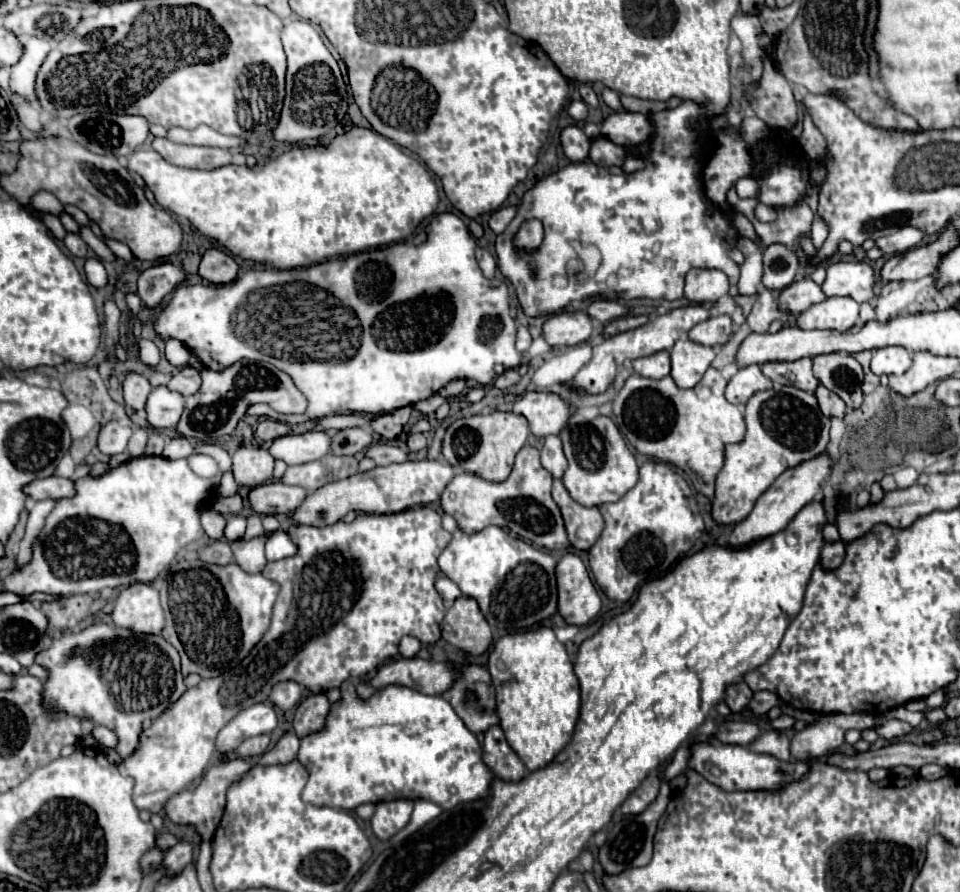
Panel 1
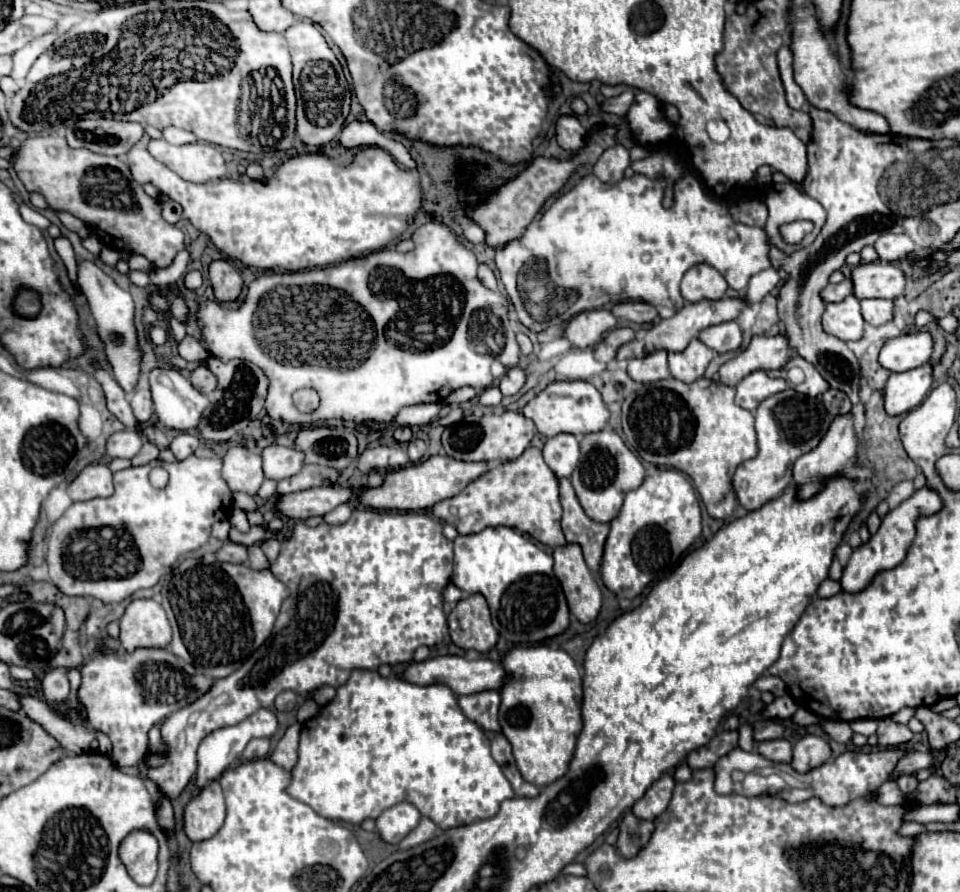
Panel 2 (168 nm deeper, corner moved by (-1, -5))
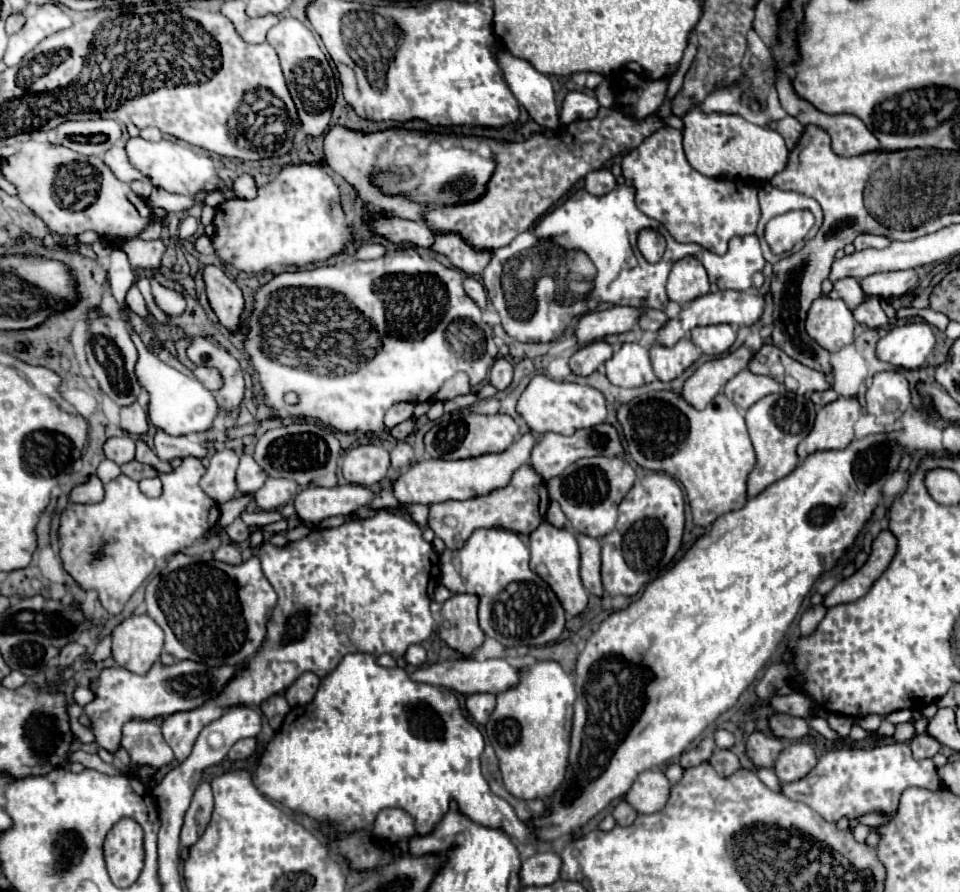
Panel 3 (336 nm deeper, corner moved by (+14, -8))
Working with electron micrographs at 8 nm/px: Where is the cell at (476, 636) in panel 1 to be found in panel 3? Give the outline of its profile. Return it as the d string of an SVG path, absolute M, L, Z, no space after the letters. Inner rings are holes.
M452 595L442 605L442 621L438 625L440 639L462 655L470 655L484 643L484 631L478 625L478 597Z

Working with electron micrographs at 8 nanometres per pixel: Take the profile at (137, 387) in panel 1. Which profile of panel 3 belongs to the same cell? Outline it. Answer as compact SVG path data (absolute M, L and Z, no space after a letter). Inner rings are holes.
M132 403L132 405L126 405L120 409L120 425L124 431L128 431L130 435L142 435L148 431L148 415L146 411L138 405L138 403Z

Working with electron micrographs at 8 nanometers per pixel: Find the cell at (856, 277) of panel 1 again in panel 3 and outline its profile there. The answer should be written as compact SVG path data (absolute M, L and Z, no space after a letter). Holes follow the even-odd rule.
M906 269L906 271L894 271L894 273L874 273L864 279L860 279L860 287L864 289L866 295L872 297L900 297L914 289L918 283L916 271Z

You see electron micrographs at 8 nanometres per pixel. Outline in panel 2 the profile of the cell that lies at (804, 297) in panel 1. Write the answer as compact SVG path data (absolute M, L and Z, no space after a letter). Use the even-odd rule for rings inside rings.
M845 278L843 282L839 284L829 284L825 290L823 290L823 300L825 302L843 302L847 296L853 294L853 282L851 278Z

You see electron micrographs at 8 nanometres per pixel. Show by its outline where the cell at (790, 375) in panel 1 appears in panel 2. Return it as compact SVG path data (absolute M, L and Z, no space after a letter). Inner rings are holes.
M793 356L793 358L785 364L785 368L775 370L775 372L769 372L769 376L785 376L785 372L787 372L789 368L793 368L793 366L799 366L799 368L805 370L805 382L797 386L797 390L799 390L801 394L819 396L819 394L823 394L823 392L829 388L827 380L817 372L817 368L815 368L813 364L809 364L807 360L803 360L801 356Z

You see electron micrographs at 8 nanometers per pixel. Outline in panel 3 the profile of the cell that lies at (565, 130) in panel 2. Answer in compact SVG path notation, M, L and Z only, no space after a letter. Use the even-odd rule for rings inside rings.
M504 47L498 51L498 61L514 97L526 107L530 117L540 127L558 131L560 117L554 103L554 91L550 79L540 71L536 71L528 61L514 57Z

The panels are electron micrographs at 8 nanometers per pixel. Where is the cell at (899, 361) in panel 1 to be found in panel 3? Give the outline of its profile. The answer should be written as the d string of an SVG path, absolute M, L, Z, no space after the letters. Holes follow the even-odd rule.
M928 323L896 325L876 345L876 359L898 369L918 369L924 365L936 345Z

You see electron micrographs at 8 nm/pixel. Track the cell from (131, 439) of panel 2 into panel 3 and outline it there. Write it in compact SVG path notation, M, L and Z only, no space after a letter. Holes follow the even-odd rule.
M122 435L122 437L110 437L106 443L104 443L104 455L106 459L118 463L118 465L124 465L128 461L134 459L134 439L130 435Z

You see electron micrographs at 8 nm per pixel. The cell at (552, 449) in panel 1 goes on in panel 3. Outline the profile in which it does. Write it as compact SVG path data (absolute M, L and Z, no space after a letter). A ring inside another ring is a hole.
M602 423L592 429L580 429L570 437L560 435L560 433L544 433L532 449L530 463L542 475L544 481L550 481L552 477L558 477L568 465L572 465L574 461L578 461L582 457L594 457L594 455L614 457L614 455L622 455L622 453L624 453L624 449L622 449L622 443L620 443L616 429L608 423Z

